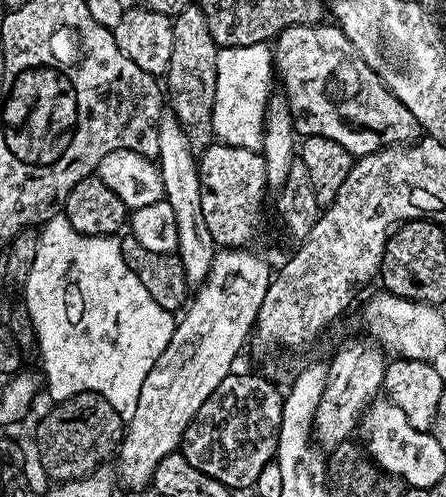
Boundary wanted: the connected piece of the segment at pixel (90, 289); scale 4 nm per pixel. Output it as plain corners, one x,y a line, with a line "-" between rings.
62,213
55,215
48,223
42,224
39,231
37,257
33,260
33,269
29,269
29,281
25,284
26,291
25,302
29,309
29,315
32,317
33,329
36,330
40,347
41,375
45,380
45,391
47,389
48,393
52,395
52,400
68,399
77,393
90,391
91,394
99,395
105,401
109,401
109,405
113,405
113,409
117,409
117,413
122,419
125,421
131,419
133,409
137,409
137,396
141,393
141,384
144,383
145,376
149,374
149,369
153,369
157,357
161,357
161,353
165,353
165,345
169,345
169,337
173,337
177,319
172,312
161,309
161,305
157,305
157,301
153,301
153,297
149,297
149,292
145,290
145,285
141,285
137,273
133,273
133,269
129,269
129,265
125,265
125,257
119,248
119,239
110,235
82,235
77,233
77,229
73,229
73,225
69,225
69,221

